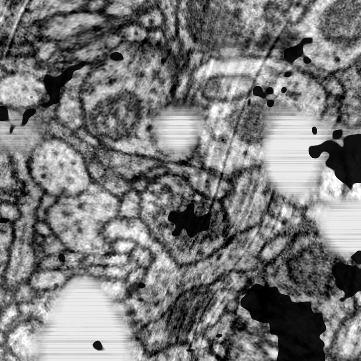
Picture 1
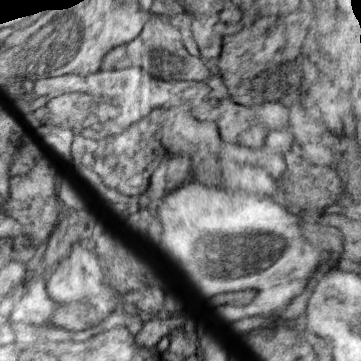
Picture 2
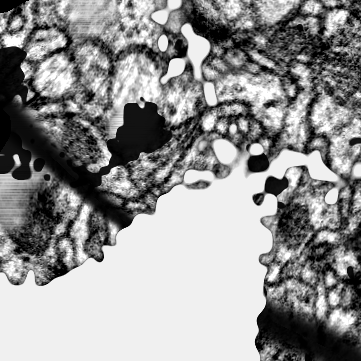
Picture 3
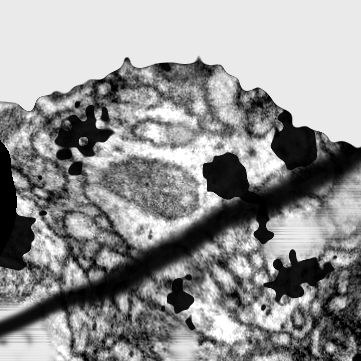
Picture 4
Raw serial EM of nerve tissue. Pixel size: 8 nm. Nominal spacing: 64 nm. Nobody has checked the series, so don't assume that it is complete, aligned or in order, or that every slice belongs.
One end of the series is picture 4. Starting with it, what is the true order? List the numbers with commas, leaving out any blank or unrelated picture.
4, 3, 2, 1

